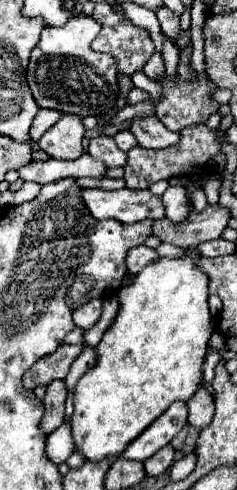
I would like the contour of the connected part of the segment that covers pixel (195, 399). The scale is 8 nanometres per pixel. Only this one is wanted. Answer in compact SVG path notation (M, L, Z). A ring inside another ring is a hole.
M199 389L189 401L187 401L187 407L189 407L189 423L197 429L203 429L205 425L209 425L211 417L213 417L213 397L207 389Z

